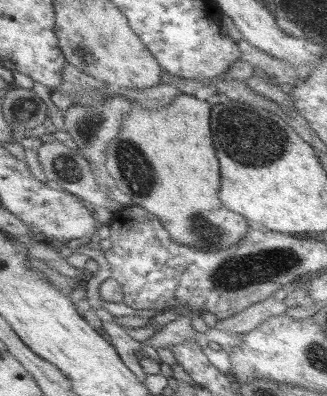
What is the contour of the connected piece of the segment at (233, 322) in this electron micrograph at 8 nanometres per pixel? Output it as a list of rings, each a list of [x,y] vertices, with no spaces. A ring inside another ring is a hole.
[[[269,296],[227,319],[217,320],[214,328],[219,331],[228,331],[228,333],[246,334],[253,331],[268,317],[285,313],[287,308],[283,300],[275,300],[272,296]]]

